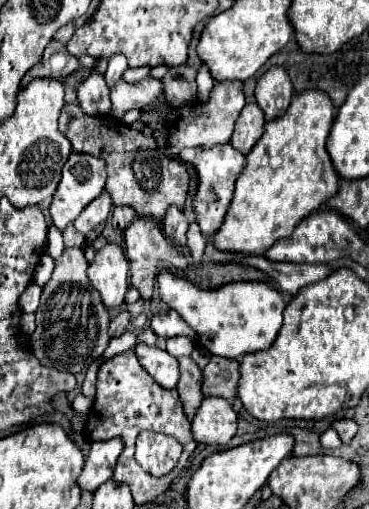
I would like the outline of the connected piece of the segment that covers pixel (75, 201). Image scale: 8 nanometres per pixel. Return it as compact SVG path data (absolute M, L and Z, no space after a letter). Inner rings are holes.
M75 152L69 156L69 160L63 166L63 178L61 178L61 182L57 186L57 192L53 196L53 202L49 206L53 226L59 232L65 232L65 228L81 214L81 210L103 192L105 178L107 178L107 172L105 172L105 162L103 160L99 160L95 156L87 156L87 154L85 156L75 154Z

